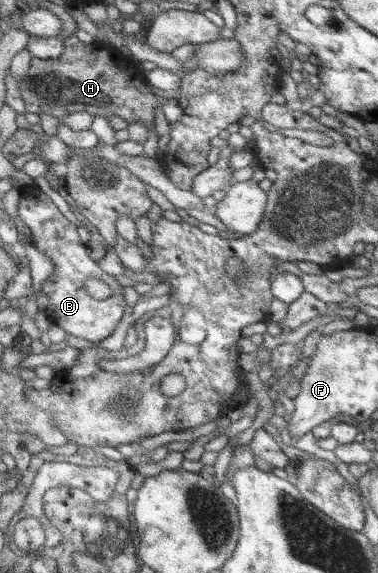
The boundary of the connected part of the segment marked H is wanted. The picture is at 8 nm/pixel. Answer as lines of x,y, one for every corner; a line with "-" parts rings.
74,34
67,38
60,39
63,43
63,50
60,55
54,59
31,58
27,76
20,82
16,83
19,92
24,94
23,103
27,113
51,115
53,118
62,122
66,115
74,111
86,111
92,117
110,117
116,115
126,123
139,123
150,131
154,125
154,108
162,106
167,99
157,97
148,88
144,78
144,71
138,63
126,57
119,49
108,46
98,41
86,45
76,39

